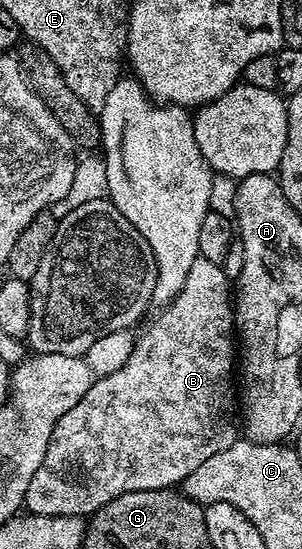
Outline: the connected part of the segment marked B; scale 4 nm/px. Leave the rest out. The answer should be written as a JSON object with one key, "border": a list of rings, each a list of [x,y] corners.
{"border":[[[201,257],[192,261],[192,269],[188,269],[188,281],[184,281],[184,289],[180,289],[180,293],[176,293],[173,301],[161,308],[157,314],[158,316],[142,332],[140,330],[137,332],[128,361],[124,361],[124,365],[120,365],[120,369],[116,369],[112,377],[104,377],[104,381],[96,381],[96,385],[92,385],[92,389],[88,389],[88,393],[84,393],[84,397],[80,397],[80,401],[72,405],[72,409],[68,409],[68,413],[64,413],[60,421],[56,421],[56,429],[52,429],[52,437],[48,441],[48,453],[44,453],[44,462],[40,464],[40,469],[36,469],[36,477],[32,477],[32,485],[28,485],[24,507],[29,514],[89,517],[104,505],[108,505],[108,501],[124,493],[165,487],[177,488],[186,480],[188,473],[200,469],[200,465],[204,465],[204,461],[208,461],[212,453],[220,453],[238,442],[240,427],[236,422],[236,328],[232,281],[224,273],[222,264]]]}

